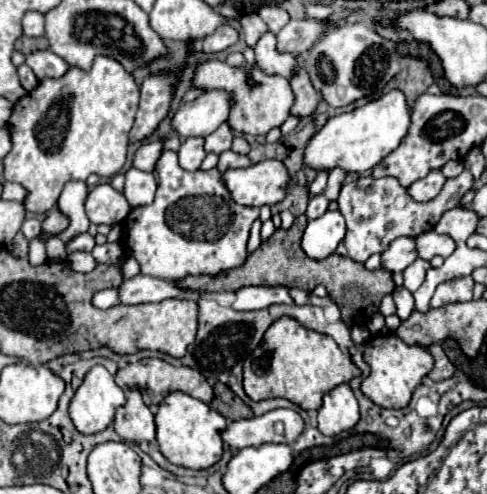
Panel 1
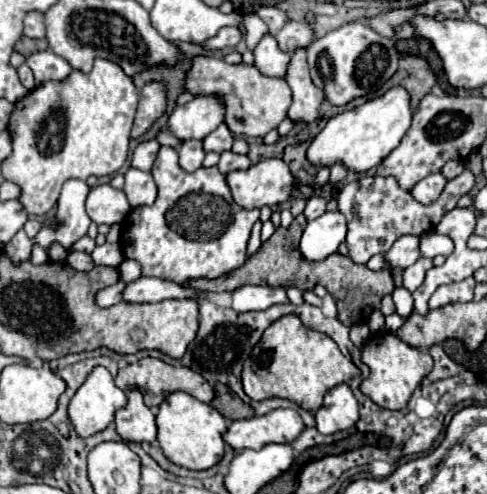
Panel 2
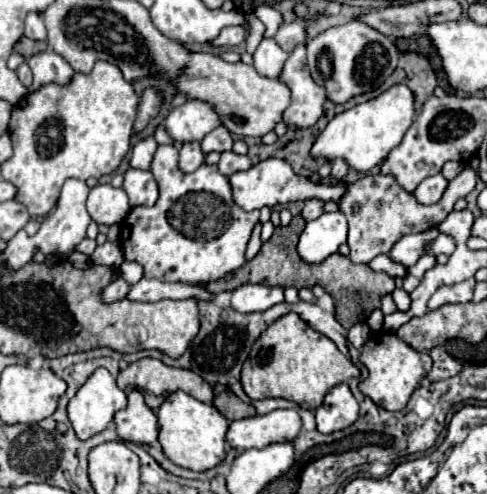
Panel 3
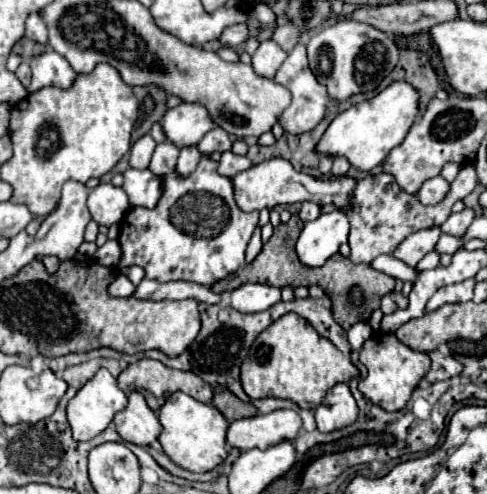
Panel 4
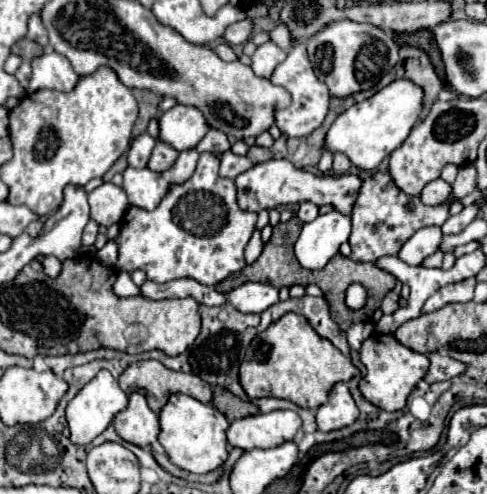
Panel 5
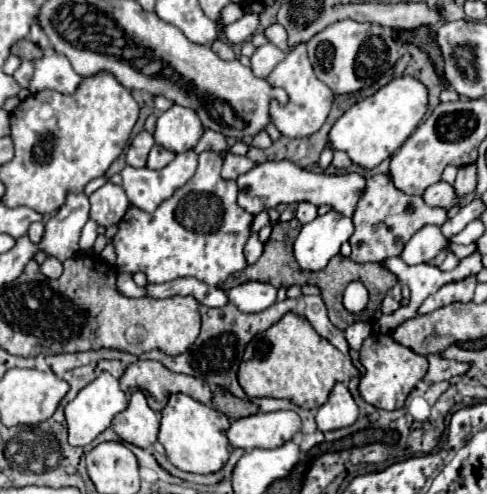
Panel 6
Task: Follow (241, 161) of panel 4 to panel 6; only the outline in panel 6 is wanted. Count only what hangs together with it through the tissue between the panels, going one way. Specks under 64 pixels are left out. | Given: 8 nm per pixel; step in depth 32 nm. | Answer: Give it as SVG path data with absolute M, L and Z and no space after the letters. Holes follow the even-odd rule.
M228 154L224 158L224 166L222 166L222 178L224 180L236 180L238 176L250 172L254 168L254 162L248 160L246 156L234 156L234 154Z

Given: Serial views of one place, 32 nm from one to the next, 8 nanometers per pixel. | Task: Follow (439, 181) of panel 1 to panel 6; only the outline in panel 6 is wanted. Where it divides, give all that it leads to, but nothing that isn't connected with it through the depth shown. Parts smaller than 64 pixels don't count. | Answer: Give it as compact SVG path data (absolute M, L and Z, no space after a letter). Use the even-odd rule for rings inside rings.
M440 182L440 184L432 184L426 192L424 192L424 202L428 206L438 206L438 208L444 208L444 210L450 210L454 208L456 204L460 204L460 198L456 194L456 190L446 184L446 182Z

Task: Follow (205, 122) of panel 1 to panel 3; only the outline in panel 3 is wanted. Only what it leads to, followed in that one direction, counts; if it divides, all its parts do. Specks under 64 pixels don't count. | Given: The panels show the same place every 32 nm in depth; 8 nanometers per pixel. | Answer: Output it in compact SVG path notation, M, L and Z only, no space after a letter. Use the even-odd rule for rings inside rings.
M188 100L182 106L170 110L164 120L164 128L176 144L200 142L210 130L214 130L220 122L208 104L200 104L200 100Z

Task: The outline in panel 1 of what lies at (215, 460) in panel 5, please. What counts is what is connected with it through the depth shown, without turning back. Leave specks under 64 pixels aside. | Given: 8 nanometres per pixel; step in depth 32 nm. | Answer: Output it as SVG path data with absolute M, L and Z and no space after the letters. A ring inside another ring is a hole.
M172 392L158 406L158 412L156 412L156 438L158 438L162 454L172 464L192 468L192 470L204 470L204 468L214 466L222 458L222 438L220 438L220 434L224 432L226 424L228 424L226 418L220 412L216 412L210 404L200 402L200 400L196 400L196 398L192 398L184 392Z

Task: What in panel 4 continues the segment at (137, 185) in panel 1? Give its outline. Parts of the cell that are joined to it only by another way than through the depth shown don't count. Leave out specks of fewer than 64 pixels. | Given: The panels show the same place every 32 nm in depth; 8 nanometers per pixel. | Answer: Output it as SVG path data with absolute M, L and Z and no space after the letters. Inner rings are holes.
M128 168L124 172L124 192L130 198L132 206L142 206L142 208L154 208L158 200L162 198L164 192L164 180L156 176L154 172L146 170L136 170Z

